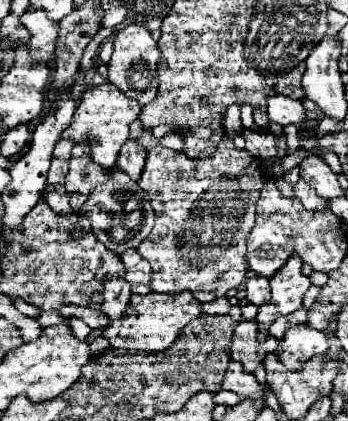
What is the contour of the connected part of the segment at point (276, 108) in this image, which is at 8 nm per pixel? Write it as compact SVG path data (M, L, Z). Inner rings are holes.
M274 95L268 101L268 119L270 123L278 123L282 127L296 123L296 125L304 125L310 119L306 117L306 109L302 105L302 101L298 99L290 99L286 95Z

